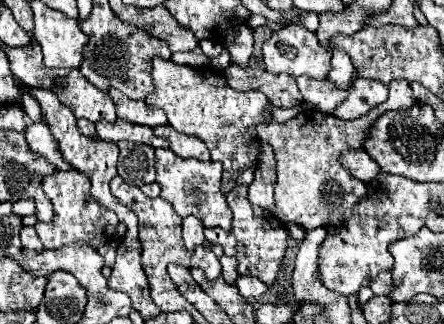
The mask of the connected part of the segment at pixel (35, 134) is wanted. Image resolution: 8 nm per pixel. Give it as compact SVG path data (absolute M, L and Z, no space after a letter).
M36 122L28 128L28 146L42 154L50 164L54 164L58 170L70 170L72 166L62 158L62 152L58 148L58 140L52 136L50 128L44 122Z

